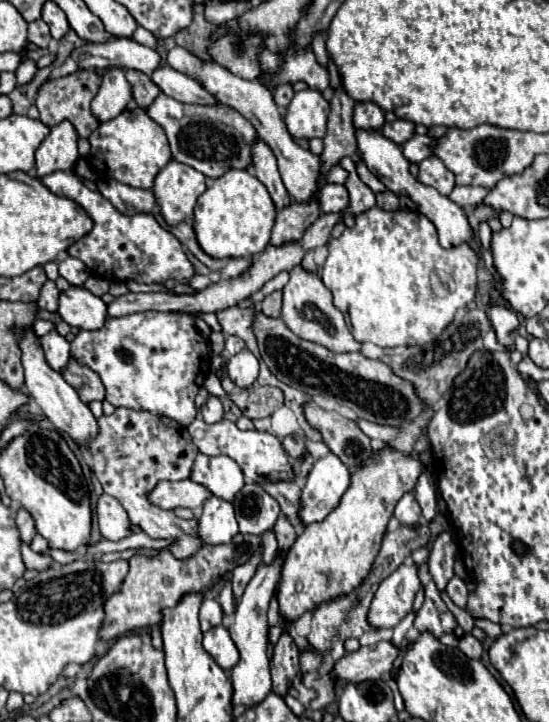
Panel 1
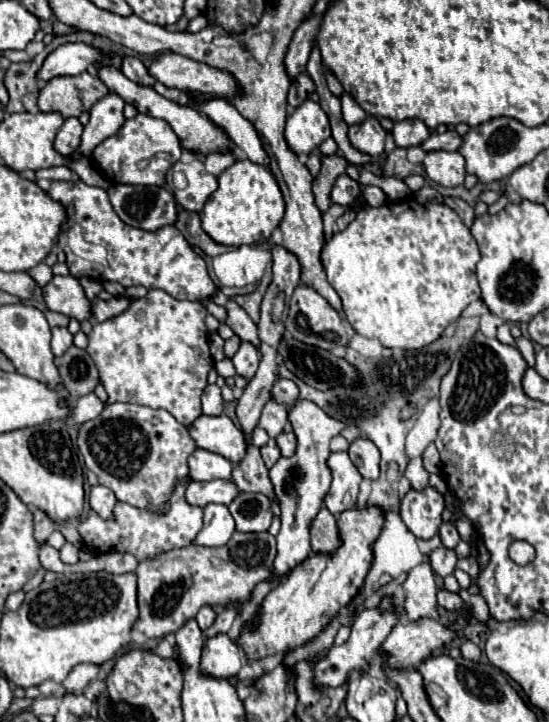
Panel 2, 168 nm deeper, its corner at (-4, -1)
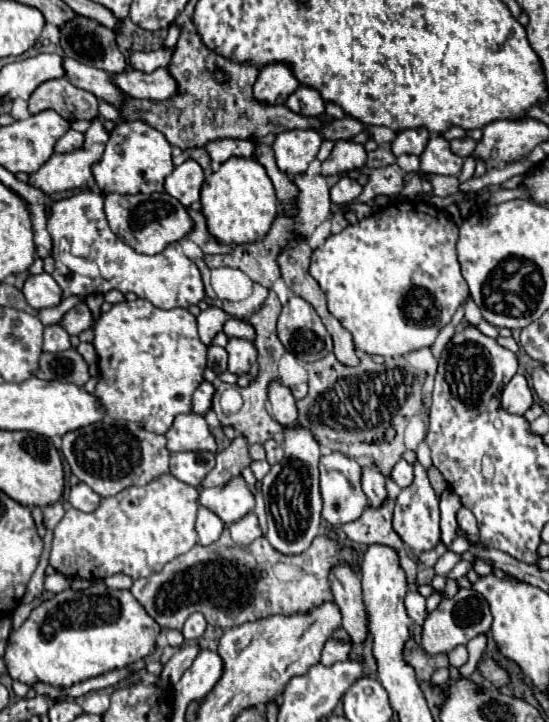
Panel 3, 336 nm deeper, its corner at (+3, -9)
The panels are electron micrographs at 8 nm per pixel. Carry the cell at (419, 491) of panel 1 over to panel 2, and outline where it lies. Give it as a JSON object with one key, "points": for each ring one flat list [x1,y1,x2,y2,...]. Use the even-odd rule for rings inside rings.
{"points":[[421,458,409,460,405,476,407,476,407,480,411,482,411,486,415,490,423,490,425,486,429,486,429,472,423,468,423,460]]}

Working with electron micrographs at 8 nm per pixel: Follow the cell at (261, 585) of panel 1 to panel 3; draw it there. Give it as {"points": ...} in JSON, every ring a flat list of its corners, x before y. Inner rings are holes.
{"points":[[280,382,270,384,270,404,272,416,276,422,284,426,284,460,274,464,270,472,262,478,262,496,266,502,268,514,268,542,274,550,286,556,302,554,314,538,320,534,320,510,322,510,322,496,320,496,320,444,314,438,312,430,298,422,298,408,294,396,284,388]]}

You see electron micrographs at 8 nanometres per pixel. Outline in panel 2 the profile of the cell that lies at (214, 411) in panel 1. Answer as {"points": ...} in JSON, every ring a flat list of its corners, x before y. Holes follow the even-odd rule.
{"points":[[209,384,209,386,203,390,201,404,203,404,203,414,207,414,207,416,219,416,219,414,223,414,221,388,219,388,217,384]]}

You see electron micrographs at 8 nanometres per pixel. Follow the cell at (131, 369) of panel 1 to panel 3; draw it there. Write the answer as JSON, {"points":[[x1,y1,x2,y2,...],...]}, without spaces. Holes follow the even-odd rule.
{"points":[[148,300,120,302,110,312,102,314,94,328,94,348,98,354,100,380,96,384,96,398,102,404,106,416,122,418,128,422,140,422,144,428,156,434,166,434,178,414,192,410,192,394,204,382,206,370,206,346,200,342,196,318,186,308,160,310]]}

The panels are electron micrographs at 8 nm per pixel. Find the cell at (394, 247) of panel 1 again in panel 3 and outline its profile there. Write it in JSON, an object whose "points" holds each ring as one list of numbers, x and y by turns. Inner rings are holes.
{"points":[[404,200,404,202,392,202,390,206,386,206,380,212,374,212,366,218,360,220,360,224,354,226,346,226,340,234,332,234,322,246,318,246,312,252,312,262,310,262,310,274,316,278,316,282,320,284,320,288,326,294,328,300,328,310,342,322,342,326,352,334,354,338,354,346,366,354,380,354,380,356,404,356,408,352,432,346,438,332,452,320,454,312,468,300,468,284,464,280,464,276,460,274,460,264,456,258,456,240,458,240,458,226,456,222,448,216,446,210,436,208,434,204,422,202,422,200]]}

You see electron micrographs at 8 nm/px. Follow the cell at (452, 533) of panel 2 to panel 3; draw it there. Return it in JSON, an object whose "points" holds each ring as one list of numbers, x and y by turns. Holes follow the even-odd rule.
{"points":[[446,490,440,496,440,540,444,546,450,546,456,538,456,512,460,510,460,506,462,502,452,490]]}

